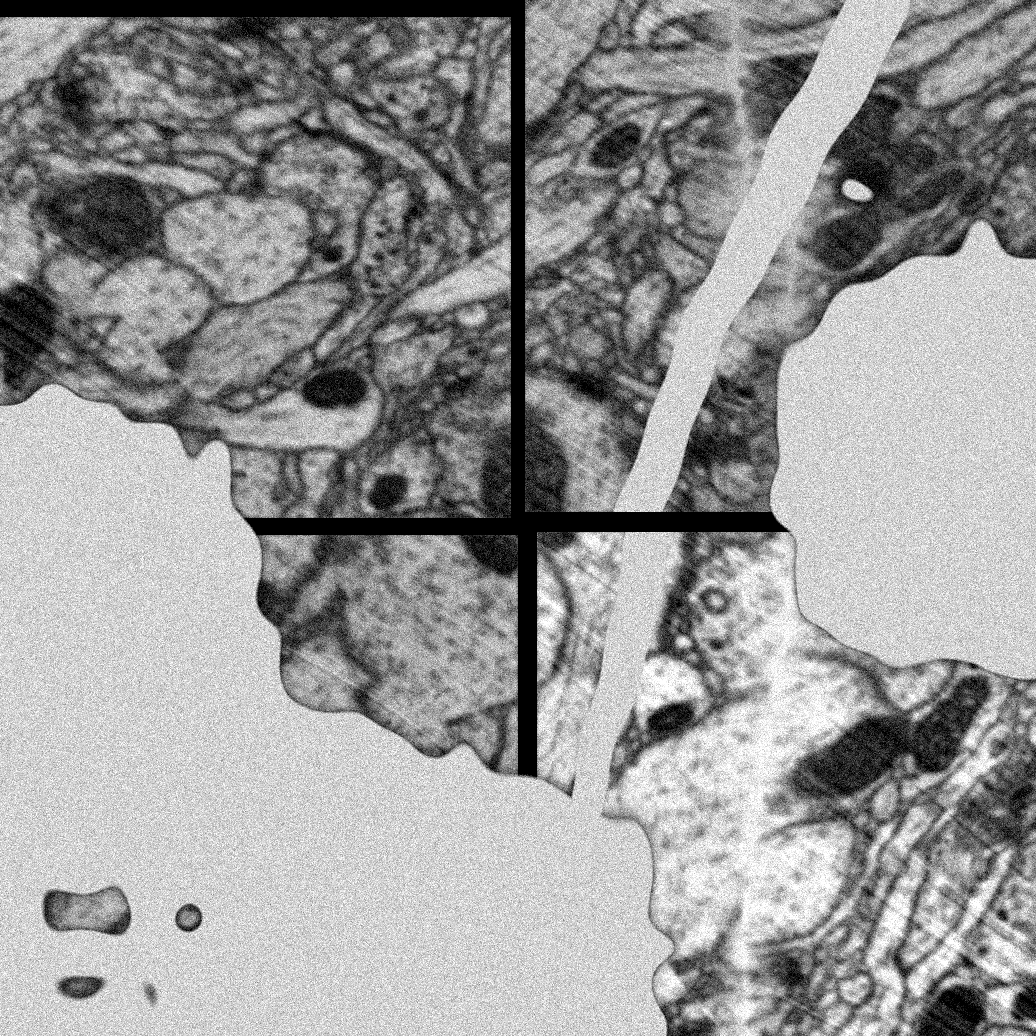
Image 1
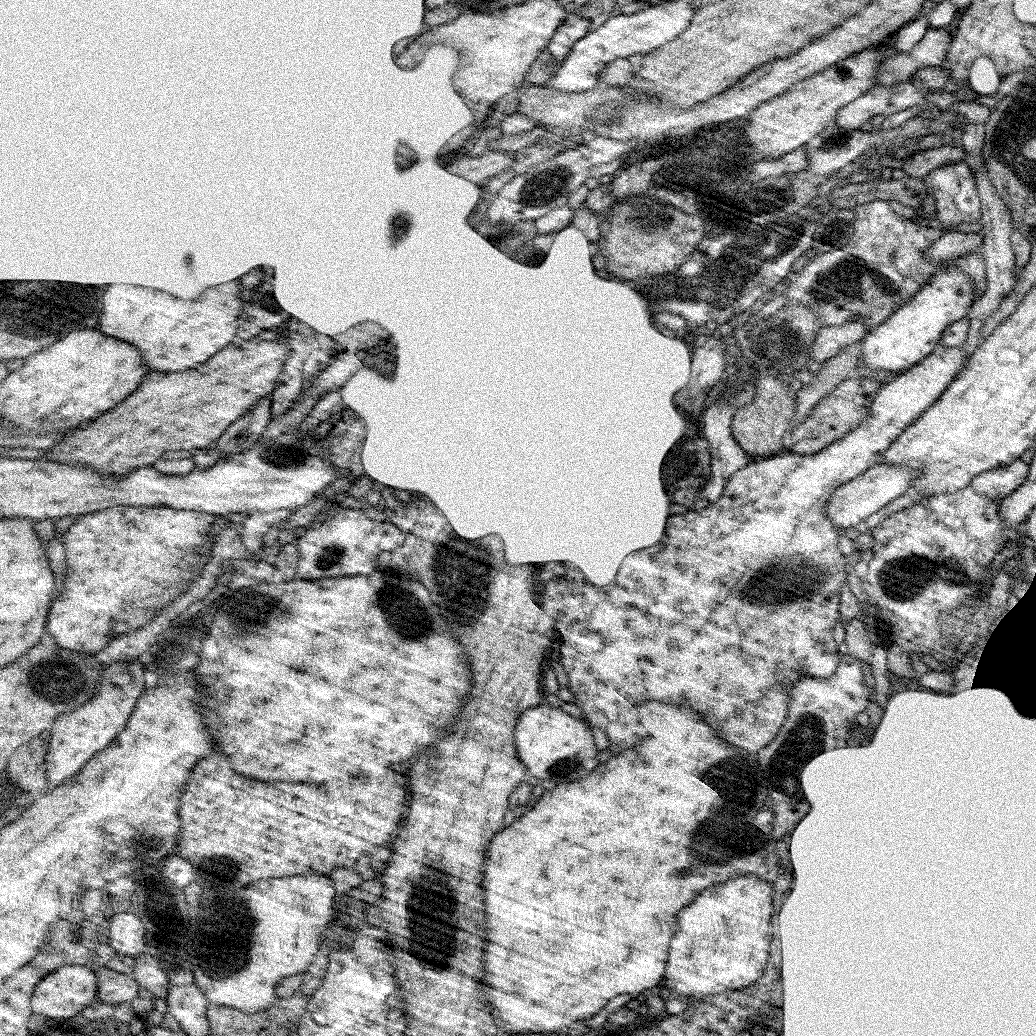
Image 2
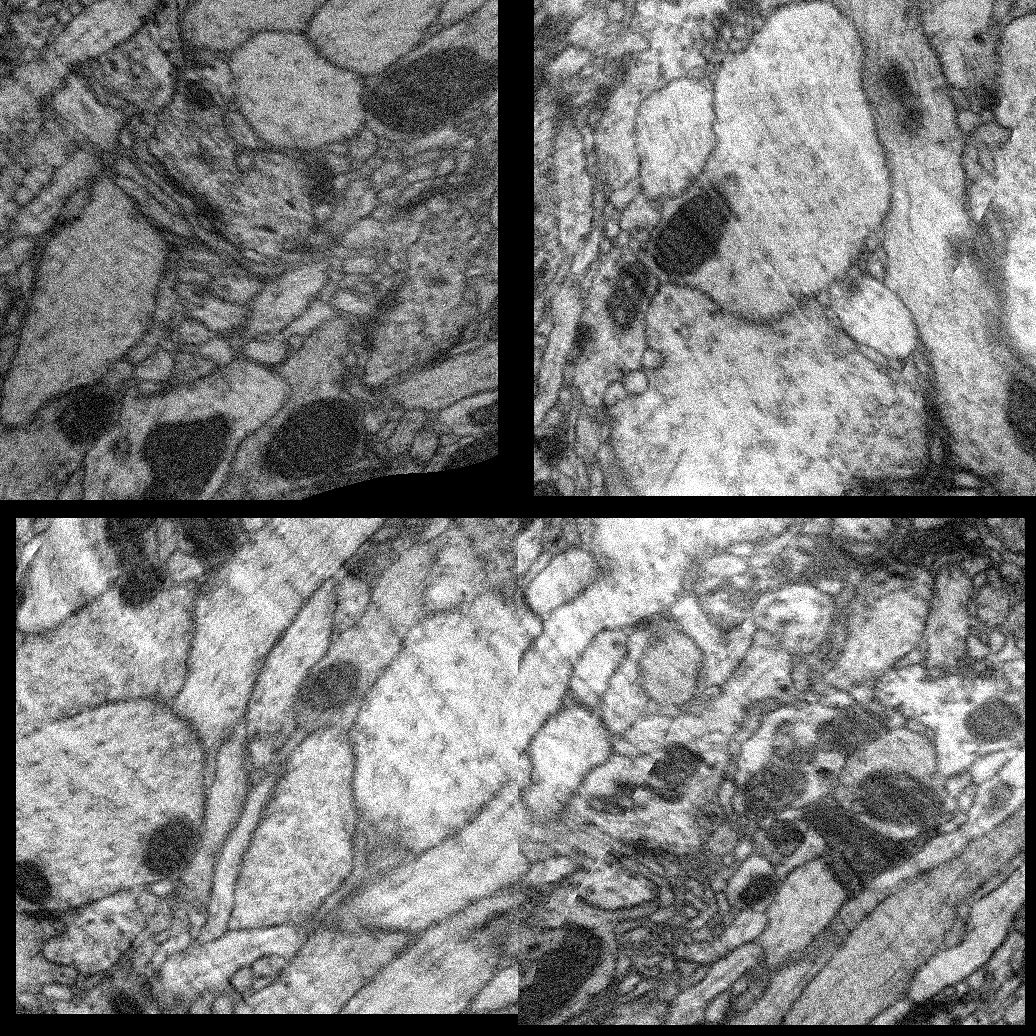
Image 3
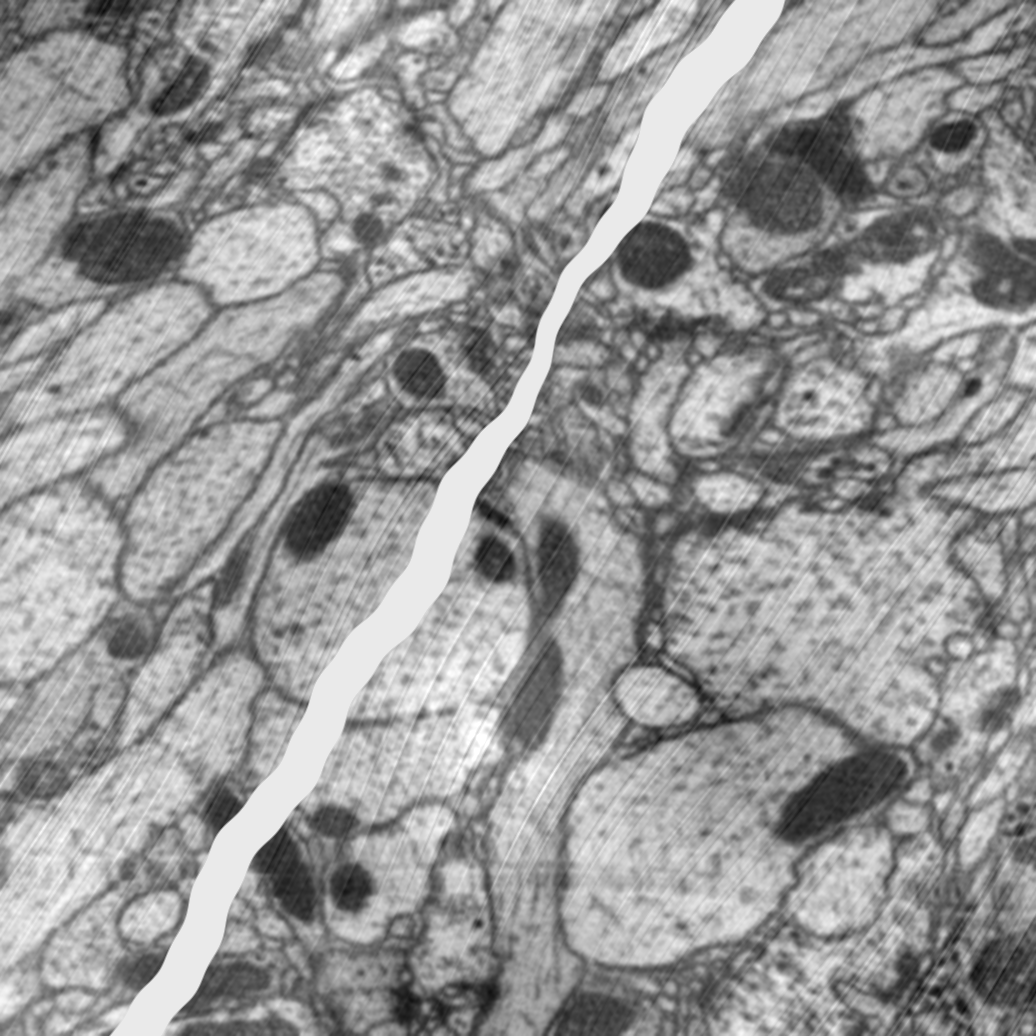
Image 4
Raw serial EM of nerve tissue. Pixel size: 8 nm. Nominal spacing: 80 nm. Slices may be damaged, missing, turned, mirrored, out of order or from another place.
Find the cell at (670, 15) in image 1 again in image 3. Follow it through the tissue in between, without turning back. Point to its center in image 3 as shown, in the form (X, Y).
(989, 916)

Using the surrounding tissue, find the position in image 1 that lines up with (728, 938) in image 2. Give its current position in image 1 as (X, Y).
(798, 879)

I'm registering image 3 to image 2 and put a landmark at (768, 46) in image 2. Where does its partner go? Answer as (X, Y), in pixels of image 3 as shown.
(829, 979)

